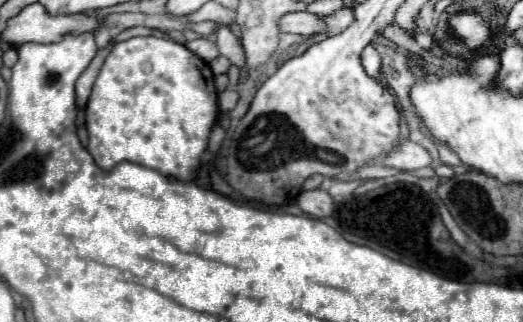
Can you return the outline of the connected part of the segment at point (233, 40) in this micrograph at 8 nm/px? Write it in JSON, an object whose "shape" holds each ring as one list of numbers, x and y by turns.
{"shape":[[219,25,215,29,215,35,217,35,215,43,219,47,219,53,225,55,233,65,239,65,241,67,241,79,245,79,247,77,247,65,245,65,245,55,243,55,243,49,241,49,237,37,229,31,227,25]]}

